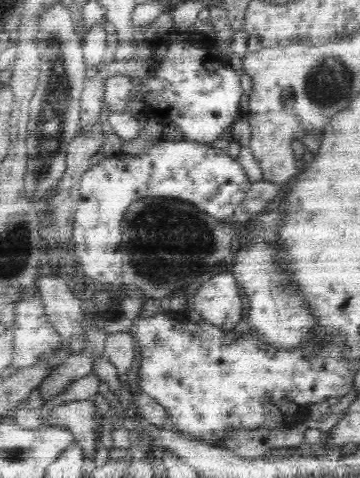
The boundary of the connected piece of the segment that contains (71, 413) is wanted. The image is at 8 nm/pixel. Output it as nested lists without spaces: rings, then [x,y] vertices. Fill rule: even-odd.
[[[93,399],[76,400],[56,406],[46,416],[44,423],[60,425],[70,430],[84,456],[96,461],[94,416],[96,416],[96,405]]]

